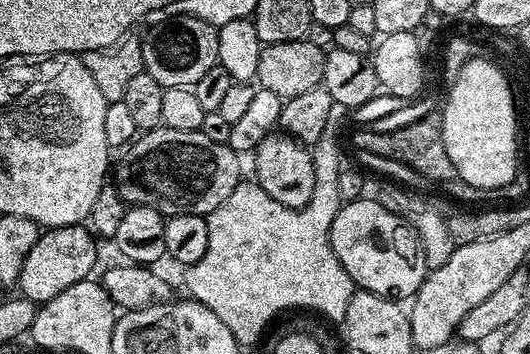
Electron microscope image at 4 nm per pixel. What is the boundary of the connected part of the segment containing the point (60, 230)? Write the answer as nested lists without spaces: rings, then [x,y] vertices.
[[[85,224],[55,227],[39,234],[37,242],[20,265],[21,294],[35,303],[45,303],[72,283],[85,280],[96,261],[96,241]]]

